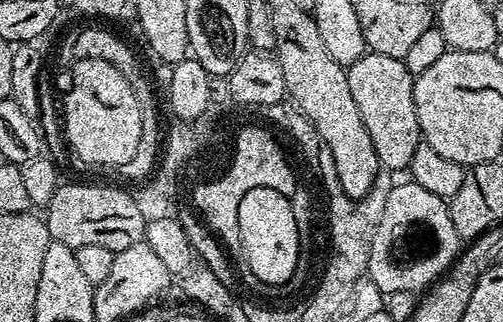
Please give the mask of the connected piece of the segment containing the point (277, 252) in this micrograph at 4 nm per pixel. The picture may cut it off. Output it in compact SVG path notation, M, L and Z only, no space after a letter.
M252 188L240 200L239 208L241 257L246 257L246 266L255 278L255 283L284 285L296 270L300 253L300 239L293 216L291 199L272 188Z

